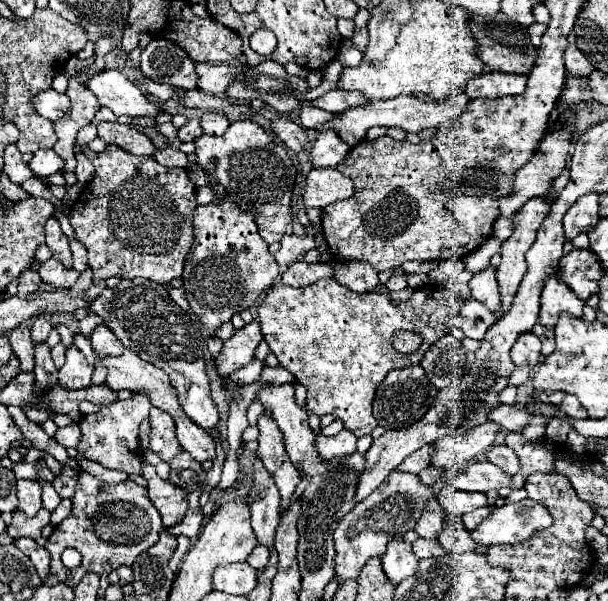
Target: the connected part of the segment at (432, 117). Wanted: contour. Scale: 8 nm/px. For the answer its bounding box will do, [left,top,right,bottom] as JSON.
[317,93,469,147]

